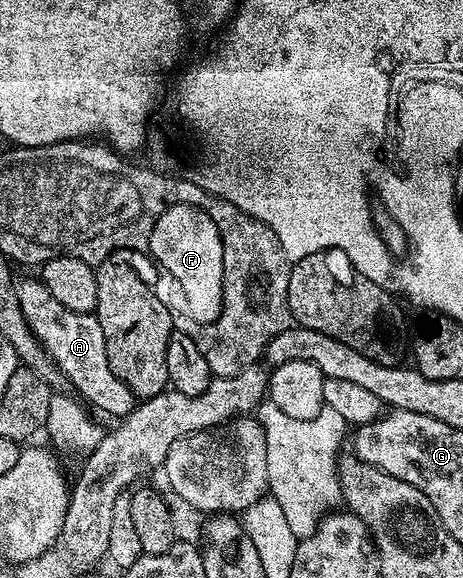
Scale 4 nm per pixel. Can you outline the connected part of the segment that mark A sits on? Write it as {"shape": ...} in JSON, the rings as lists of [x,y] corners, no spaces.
{"shape":[[[40,279],[25,280],[16,285],[17,297],[21,303],[21,309],[25,315],[25,321],[29,324],[29,329],[35,334],[35,338],[41,343],[45,350],[46,356],[56,364],[57,369],[66,381],[69,380],[77,387],[77,392],[89,404],[94,404],[101,412],[106,412],[109,416],[117,416],[116,418],[126,417],[135,407],[135,397],[133,391],[123,382],[119,382],[119,378],[115,378],[115,374],[111,370],[111,366],[107,362],[107,354],[105,353],[105,343],[103,342],[103,330],[99,326],[96,315],[93,314],[75,314],[71,310],[67,310],[63,306],[59,306],[59,302],[55,302],[55,298],[51,295],[51,290],[47,290],[47,286],[42,284]]]}

